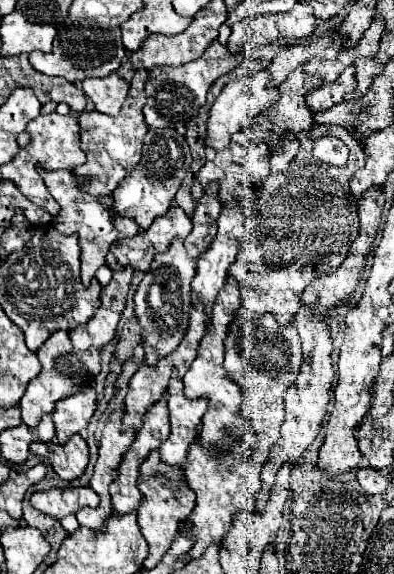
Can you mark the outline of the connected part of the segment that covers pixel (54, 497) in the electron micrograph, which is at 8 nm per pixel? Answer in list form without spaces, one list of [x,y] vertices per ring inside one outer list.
[[[50,488],[46,492],[34,492],[30,504],[54,520],[62,520],[68,514],[76,514],[80,508],[98,508],[98,496],[92,488]]]

